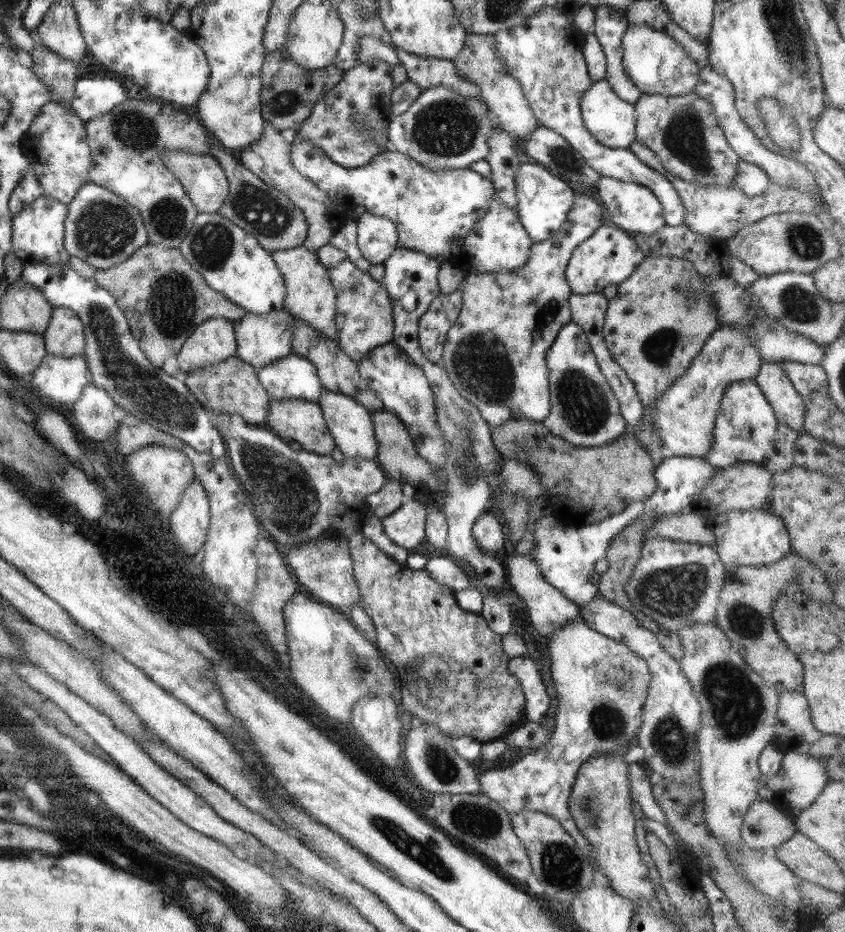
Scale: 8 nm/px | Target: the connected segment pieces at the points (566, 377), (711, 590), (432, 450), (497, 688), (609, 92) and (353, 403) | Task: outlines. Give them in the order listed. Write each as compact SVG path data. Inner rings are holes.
M570 321L562 327L556 340L546 353L549 371L550 414L541 422L552 434L563 438L577 447L598 447L612 444L621 434L628 432L627 422L611 386L598 367L596 357L591 351L587 336L582 329Z
M651 538L643 542L640 559L625 584L625 593L638 612L678 632L694 624L714 622L726 571L719 554L710 545Z
M393 342L373 348L357 364L360 377L377 392L384 410L395 414L408 429L417 453L433 467L443 468L447 459L446 441L438 424L433 390L422 370Z
M362 532L351 534L347 541L353 560L355 586L359 590L359 607L373 620L374 644L398 670L402 704L410 712L411 721L434 724L451 739L468 736L480 743L506 738L514 730L520 731L522 726L526 726L524 695L518 679L507 669L512 658L502 650L502 635L488 627L481 613L462 610L455 593L438 584L425 568L412 570L406 562L399 563L390 558Z
M604 79L591 84L590 90L582 97L581 113L584 126L596 140L608 148L627 149L636 141L636 115L633 104L622 100Z
M324 390L317 402L322 409L323 417L333 436L335 446L342 452L345 458L365 458L376 460L378 443L375 435L375 428L372 420L372 412L358 404L357 400Z

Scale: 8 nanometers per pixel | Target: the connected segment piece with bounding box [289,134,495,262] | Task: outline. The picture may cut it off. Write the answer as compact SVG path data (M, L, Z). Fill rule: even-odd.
M289 134L291 144L291 159L294 168L308 180L311 180L322 192L334 202L347 205L350 208L364 206L369 213L388 217L397 224L397 247L403 247L426 256L436 256L436 259L454 262L462 257L463 241L468 233L486 213L492 202L495 190L491 180L470 170L469 168L454 168L434 172L414 162L409 156L391 149L373 156L367 169L352 170L342 168L332 162L327 156L301 136Z

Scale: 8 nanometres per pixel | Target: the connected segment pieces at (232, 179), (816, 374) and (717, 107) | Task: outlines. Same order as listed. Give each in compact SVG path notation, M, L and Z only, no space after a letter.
M212 140L212 143L209 144L209 154L219 162L229 182L227 199L219 208L220 216L227 218L232 224L256 238L260 247L270 254L297 248L304 243L306 236L308 236L305 218L302 211L296 208L285 197L285 194L262 182L242 163L227 154L223 144L218 144L216 140Z
M780 361L779 365L784 369L784 375L790 379L798 394L804 398L809 397L816 389L824 389L827 392L828 381L822 366L802 364L799 362Z
M706 66L699 70L698 84L694 87L693 92L698 98L703 98L711 104L714 116L718 125L724 131L727 143L730 148L739 156L740 160L755 164L760 170L763 170L770 179L771 183L778 186L797 186L797 188L807 188L807 186L817 186L815 176L806 168L805 164L797 160L785 157L780 153L775 153L767 149L762 141L752 132L752 129L745 123L745 120L735 109L733 102L734 89L732 83L712 70L712 67Z

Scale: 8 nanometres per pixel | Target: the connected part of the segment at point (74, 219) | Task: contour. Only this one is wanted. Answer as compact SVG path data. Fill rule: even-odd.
M92 182L84 183L67 207L64 249L97 270L112 268L128 260L138 248L148 245L148 233L141 212L107 188Z

